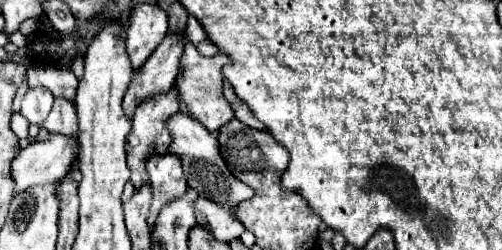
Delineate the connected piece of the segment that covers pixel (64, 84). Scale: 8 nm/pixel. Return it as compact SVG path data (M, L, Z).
M36 61L28 67L26 77L28 77L30 87L36 81L36 85L48 87L54 97L74 99L74 93L78 87L78 79L70 67L60 69L60 67L52 67L52 65L40 65L40 61Z

